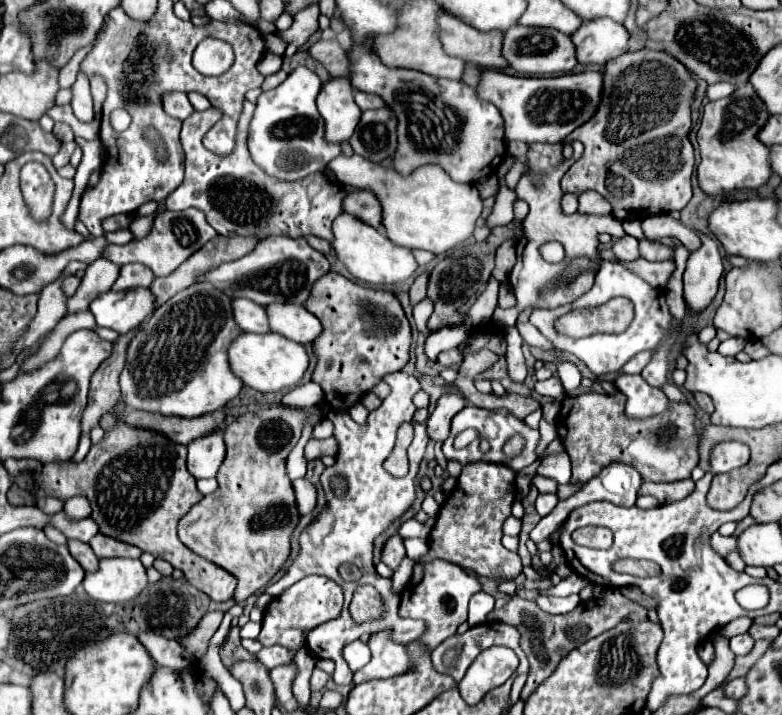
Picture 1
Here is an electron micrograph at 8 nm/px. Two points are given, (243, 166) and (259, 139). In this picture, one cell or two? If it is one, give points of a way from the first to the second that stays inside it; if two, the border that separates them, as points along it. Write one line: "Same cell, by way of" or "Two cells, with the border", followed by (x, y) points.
Two cells, with the border (254, 113), (249, 127), (247, 149), (250, 151), (251, 159), (254, 159), (254, 162), (270, 176)

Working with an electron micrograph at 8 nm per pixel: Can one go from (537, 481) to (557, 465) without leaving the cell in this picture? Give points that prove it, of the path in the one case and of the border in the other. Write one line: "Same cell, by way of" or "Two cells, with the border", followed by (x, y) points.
Two cells, with the border (538, 473), (540, 476), (556, 480), (558, 485)

